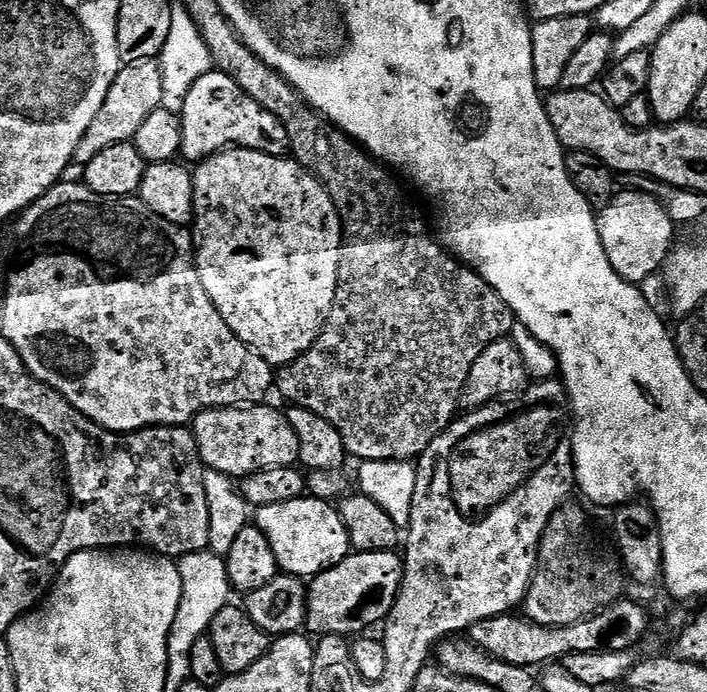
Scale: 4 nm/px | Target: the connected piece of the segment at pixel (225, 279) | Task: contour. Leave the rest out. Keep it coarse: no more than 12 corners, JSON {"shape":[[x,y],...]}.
{"shape":[[234,147],[194,176],[200,277],[273,366],[337,307],[320,177]]}

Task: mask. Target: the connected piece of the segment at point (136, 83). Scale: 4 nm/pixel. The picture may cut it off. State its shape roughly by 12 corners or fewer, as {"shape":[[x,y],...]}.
{"shape":[[152,62],[121,67],[77,161],[131,141],[165,103]]}

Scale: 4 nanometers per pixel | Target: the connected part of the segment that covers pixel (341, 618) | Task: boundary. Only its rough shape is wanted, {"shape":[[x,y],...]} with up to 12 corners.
{"shape":[[353,551],[310,584],[310,624],[352,638],[387,621],[395,551]]}

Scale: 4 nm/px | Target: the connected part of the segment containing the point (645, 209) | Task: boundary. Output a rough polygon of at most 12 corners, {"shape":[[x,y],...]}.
{"shape":[[620,190],[599,217],[625,280],[659,273],[674,221],[643,190]]}

